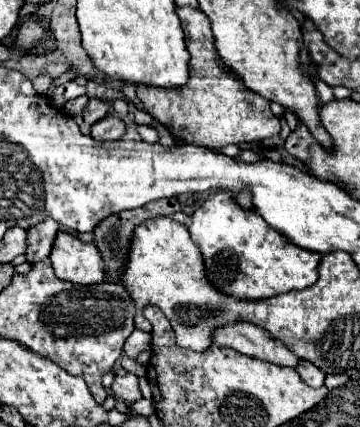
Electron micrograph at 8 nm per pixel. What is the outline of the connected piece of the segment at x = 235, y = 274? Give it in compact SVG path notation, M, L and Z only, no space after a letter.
M218 191L206 197L206 201L194 211L188 231L202 251L208 281L224 295L262 301L294 289L306 289L318 279L316 267L320 255L300 249L284 239L256 211L240 209L228 191Z

